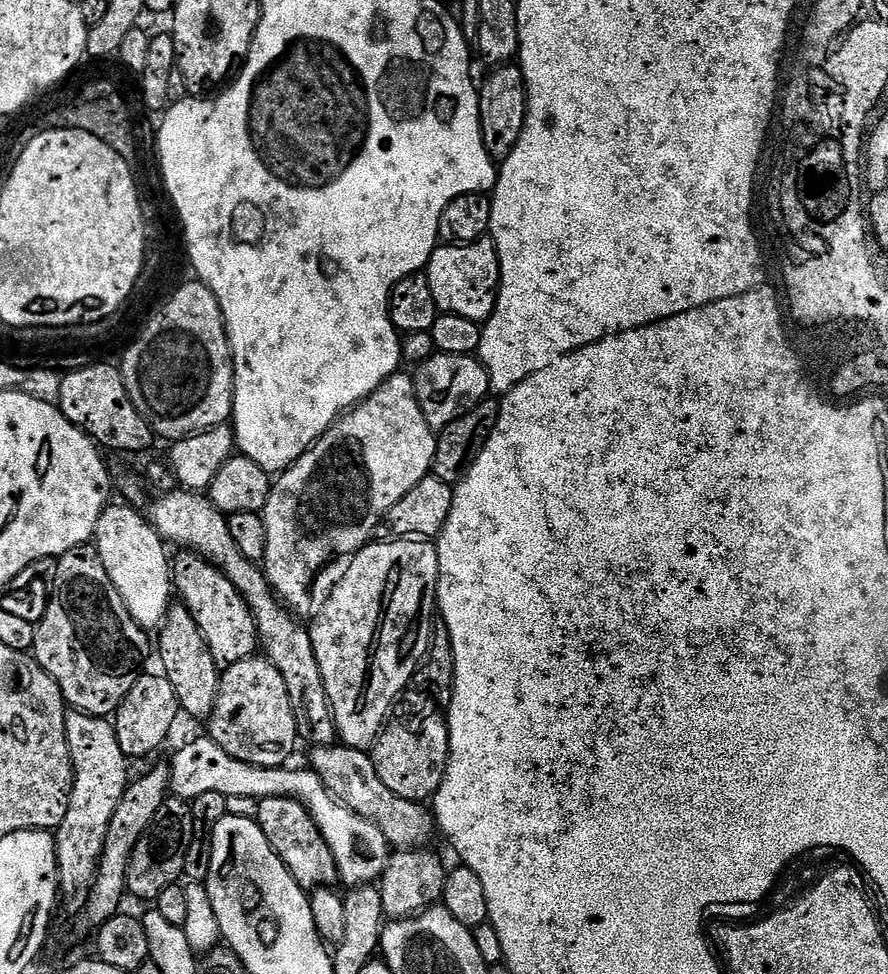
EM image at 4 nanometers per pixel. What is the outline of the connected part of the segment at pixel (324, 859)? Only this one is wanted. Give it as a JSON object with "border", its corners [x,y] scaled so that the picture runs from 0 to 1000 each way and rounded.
{"border":[[[303,816],[294,820],[292,825],[293,831],[286,835],[286,841],[339,912],[355,914],[377,909],[378,883],[361,858],[363,850],[355,845],[347,831],[338,822],[319,817]]]}

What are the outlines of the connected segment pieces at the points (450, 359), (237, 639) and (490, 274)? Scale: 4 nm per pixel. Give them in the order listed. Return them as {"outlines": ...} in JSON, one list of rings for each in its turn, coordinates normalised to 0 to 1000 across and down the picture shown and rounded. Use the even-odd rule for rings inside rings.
{"outlines":[[[[501,361],[486,363],[486,367],[483,370],[475,371],[473,379],[466,382],[466,393],[468,395],[468,412],[472,413],[475,425],[488,441],[507,437],[509,433],[525,426],[530,419],[537,419],[552,402],[550,382],[535,364],[512,366]]],[[[207,565],[202,569],[204,571],[199,575],[197,572],[193,576],[197,607],[202,615],[203,612],[207,615],[204,616],[206,623],[212,625],[225,645],[244,683],[256,684],[279,677],[289,668],[291,650],[284,625],[275,617],[275,611],[258,598],[243,580],[235,579],[229,571],[215,565]]],[[[542,244],[534,251],[492,253],[480,272],[480,282],[497,321],[545,331],[559,319],[559,306],[563,303],[563,266],[553,245]]]]}

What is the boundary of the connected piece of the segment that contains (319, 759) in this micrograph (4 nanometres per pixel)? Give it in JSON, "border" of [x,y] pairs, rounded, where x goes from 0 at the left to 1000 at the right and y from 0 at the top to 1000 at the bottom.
{"border":[[[360,766],[351,776],[349,789],[360,797],[361,803],[369,809],[384,825],[387,825],[394,833],[401,834],[402,839],[408,843],[420,842],[422,849],[431,857],[431,861],[438,863],[447,872],[477,873],[486,862],[486,853],[490,855],[493,850],[488,835],[482,834],[476,824],[454,821],[448,815],[440,813],[426,799],[423,789],[419,785],[419,777],[413,771],[391,766]]]}

